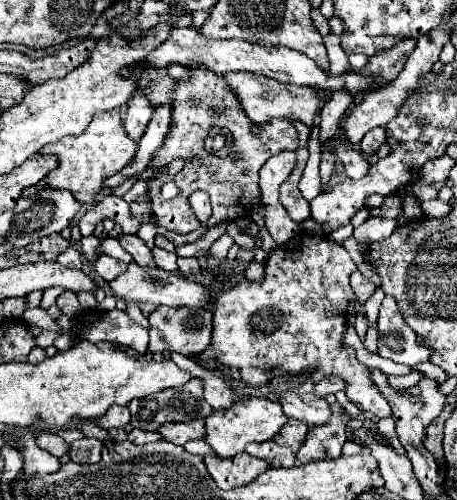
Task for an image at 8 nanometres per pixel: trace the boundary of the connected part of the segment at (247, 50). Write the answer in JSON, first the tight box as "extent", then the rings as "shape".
{"extent":[152,27,374,95],"shape":[[[180,27],[156,53],[152,53],[152,67],[166,67],[170,63],[180,63],[184,67],[194,67],[202,71],[212,71],[218,75],[224,75],[228,71],[250,71],[250,73],[260,73],[270,79],[282,81],[282,83],[296,83],[296,85],[310,85],[318,89],[348,89],[352,95],[358,91],[368,91],[374,89],[372,79],[364,79],[358,73],[344,73],[340,77],[328,77],[322,69],[316,67],[312,59],[308,59],[304,53],[298,53],[288,47],[262,47],[248,43],[244,39],[208,39],[200,31],[192,27]]]}

